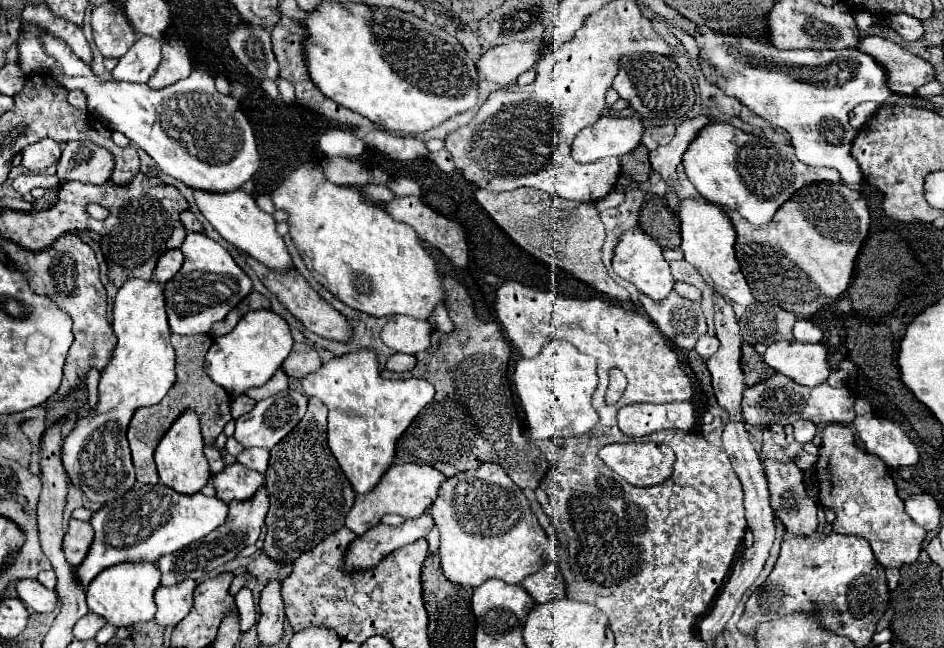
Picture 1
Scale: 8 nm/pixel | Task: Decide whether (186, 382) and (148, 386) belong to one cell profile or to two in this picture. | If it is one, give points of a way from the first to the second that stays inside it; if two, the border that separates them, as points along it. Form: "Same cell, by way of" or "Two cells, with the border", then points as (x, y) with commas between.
Two cells, with the border (127, 437), (127, 429), (135, 411), (142, 406), (150, 407), (160, 403), (175, 384), (176, 353), (170, 342), (172, 334)

